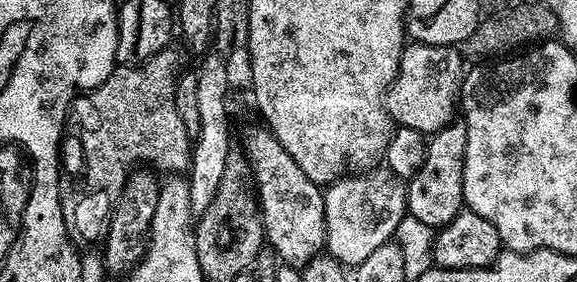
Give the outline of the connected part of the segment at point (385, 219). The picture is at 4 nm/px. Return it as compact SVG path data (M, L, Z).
M381 166L364 174L349 174L324 189L327 234L325 248L346 266L356 266L367 254L394 239L399 222L407 215L407 184Z

